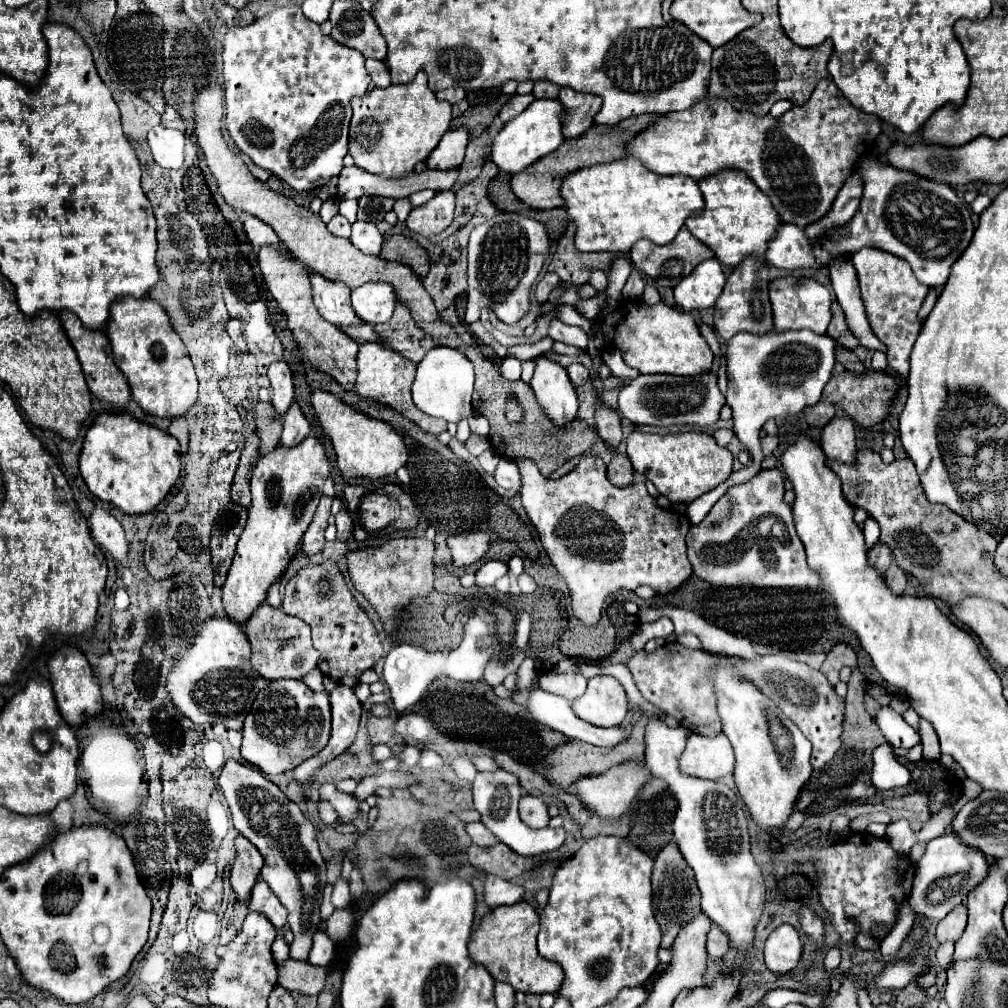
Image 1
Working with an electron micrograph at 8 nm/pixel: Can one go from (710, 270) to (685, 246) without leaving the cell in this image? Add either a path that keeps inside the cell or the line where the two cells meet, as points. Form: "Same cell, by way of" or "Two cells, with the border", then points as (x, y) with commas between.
Two cells, with the border (673, 288), (676, 287), (676, 285), (678, 285), (678, 283), (680, 283), (680, 281), (682, 281), (684, 277), (687, 277), (700, 263), (715, 258)

